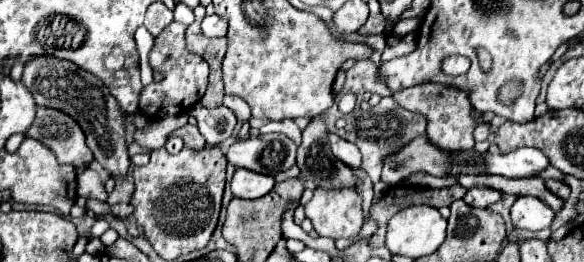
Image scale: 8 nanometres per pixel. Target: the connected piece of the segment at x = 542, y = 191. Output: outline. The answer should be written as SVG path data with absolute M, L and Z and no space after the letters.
M459 174L455 176L463 188L475 188L475 186L489 186L499 192L507 194L517 194L517 196L535 196L543 200L547 206L551 206L555 212L563 208L563 200L559 196L553 196L551 190L543 184L541 178L521 178L521 180L509 180L501 176L491 176L491 174Z

